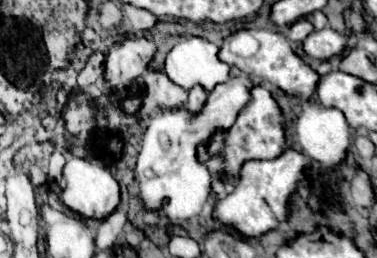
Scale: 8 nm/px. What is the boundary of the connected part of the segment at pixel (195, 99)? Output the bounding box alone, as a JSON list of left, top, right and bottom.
[186,85,206,113]

